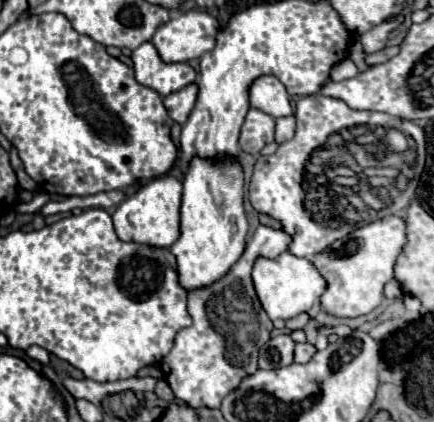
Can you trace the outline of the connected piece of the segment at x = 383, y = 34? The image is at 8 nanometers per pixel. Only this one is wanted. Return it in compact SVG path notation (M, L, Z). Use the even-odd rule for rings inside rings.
M398 16L394 22L382 22L378 26L374 26L370 32L364 32L362 34L362 48L364 48L364 54L372 54L372 52L378 52L386 46L386 40L388 40L388 32L392 28L396 28L400 22L404 20L404 16Z

